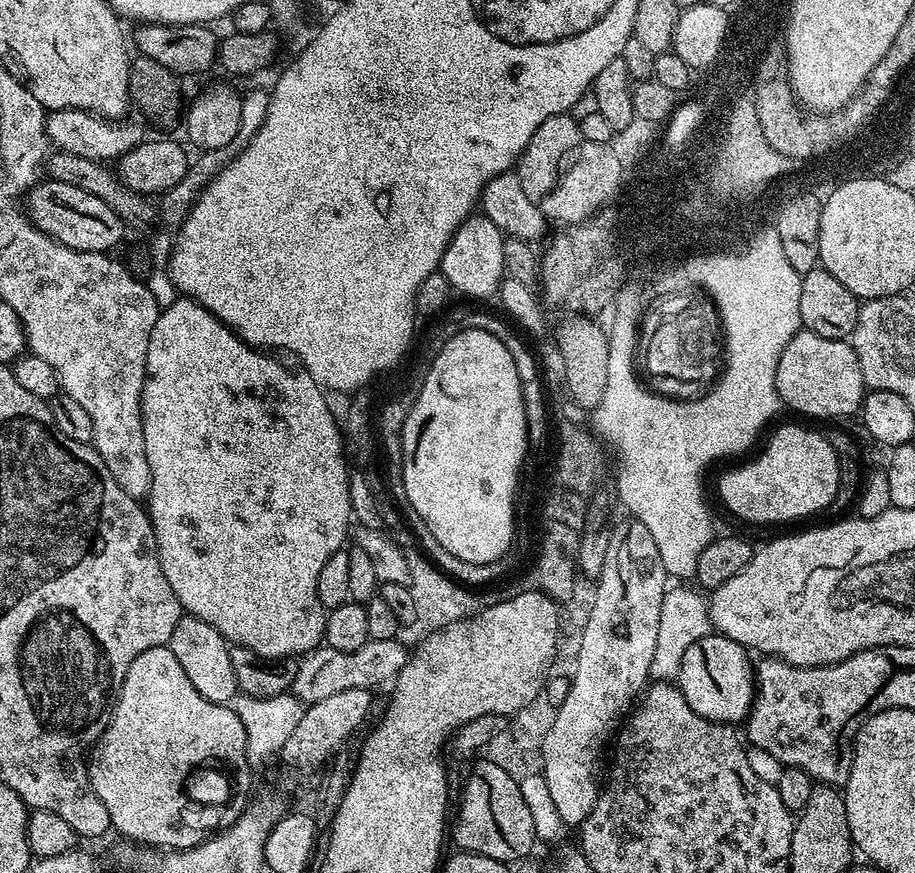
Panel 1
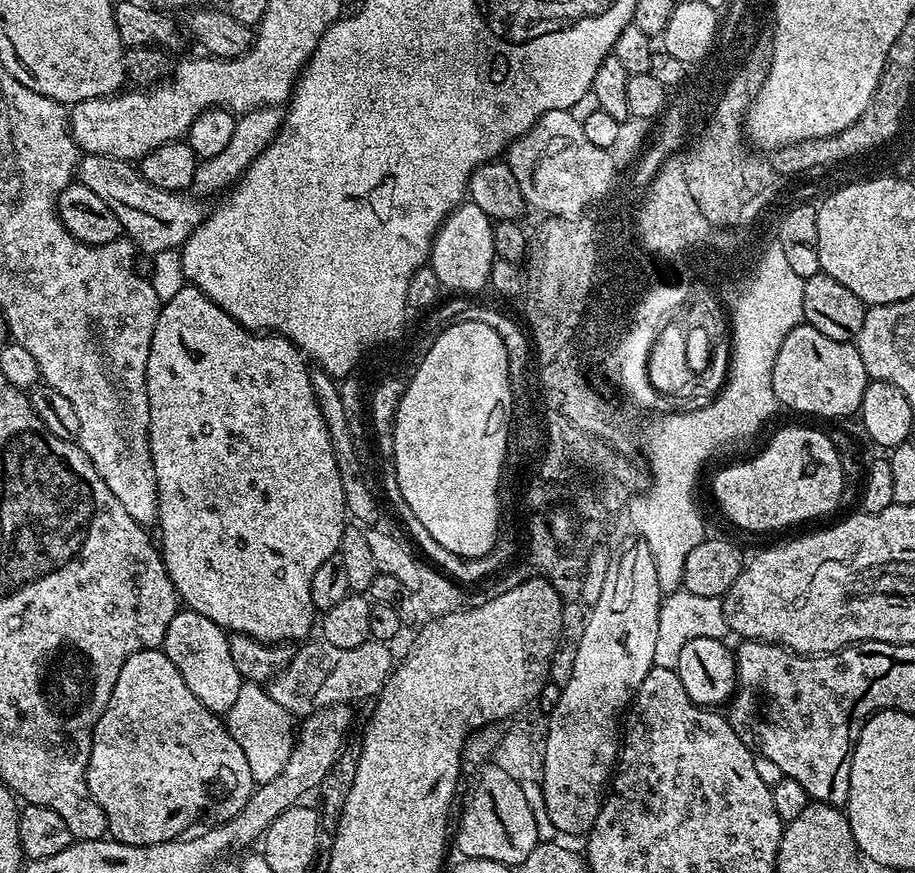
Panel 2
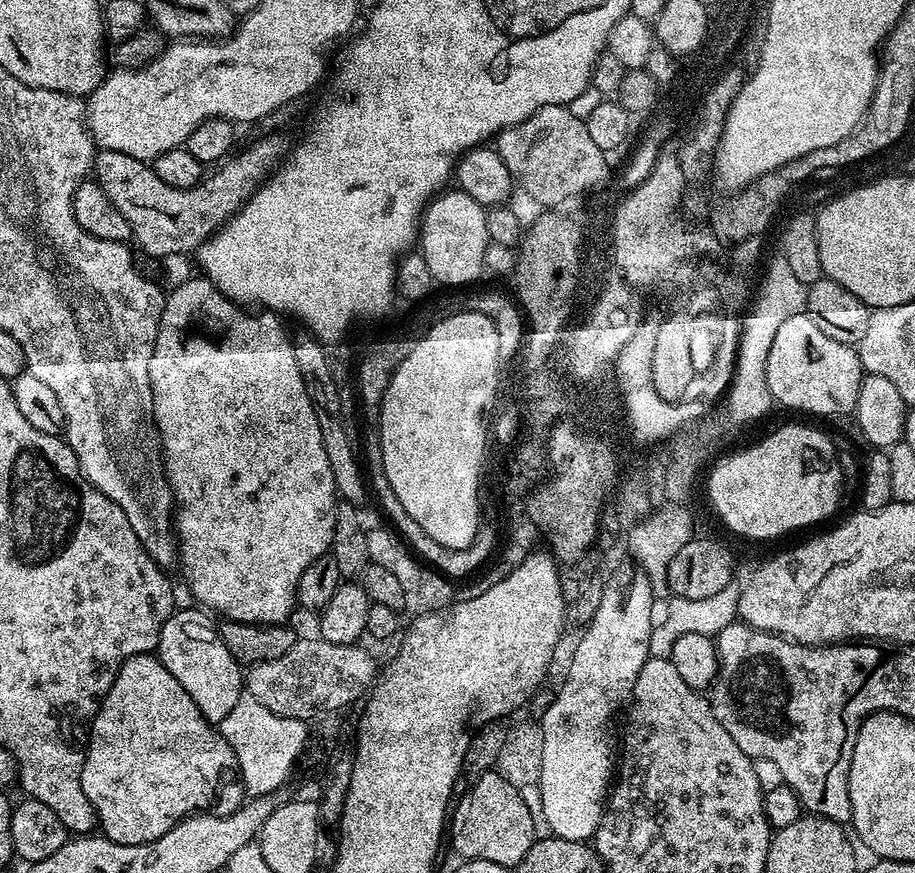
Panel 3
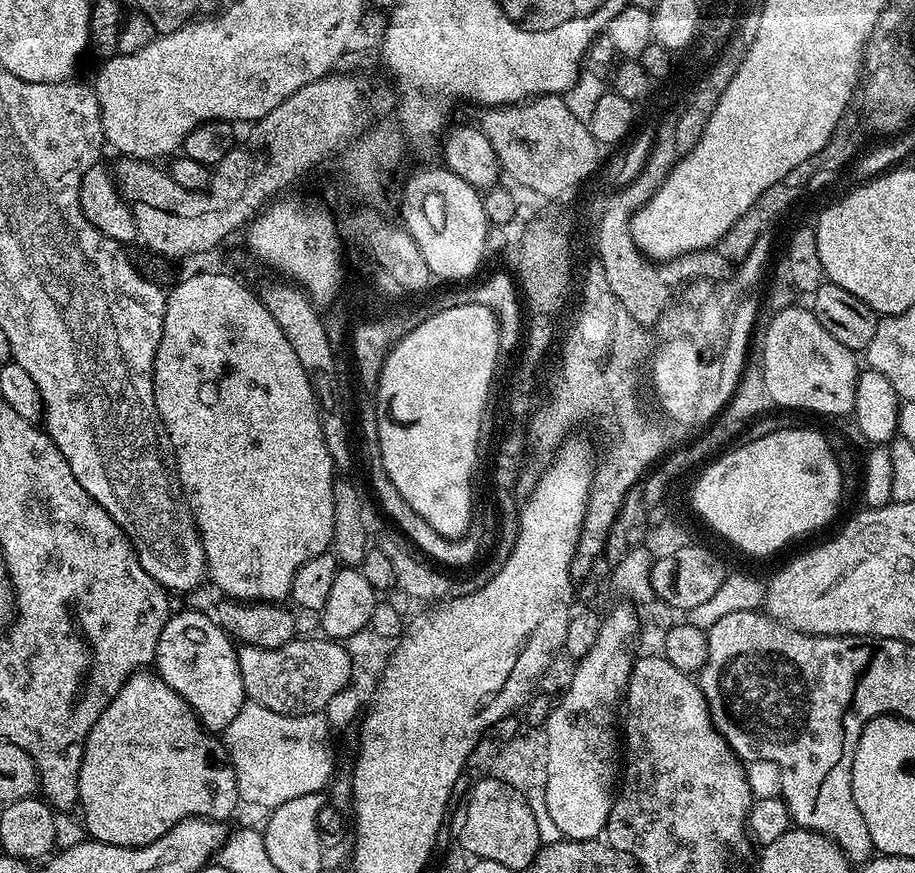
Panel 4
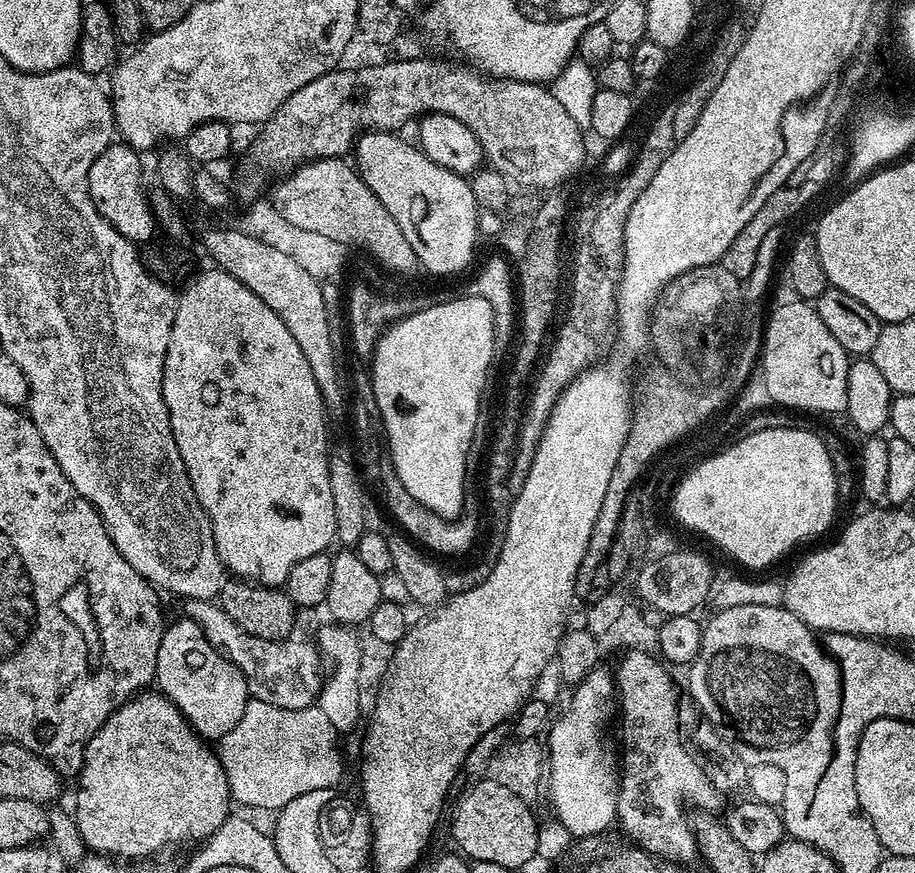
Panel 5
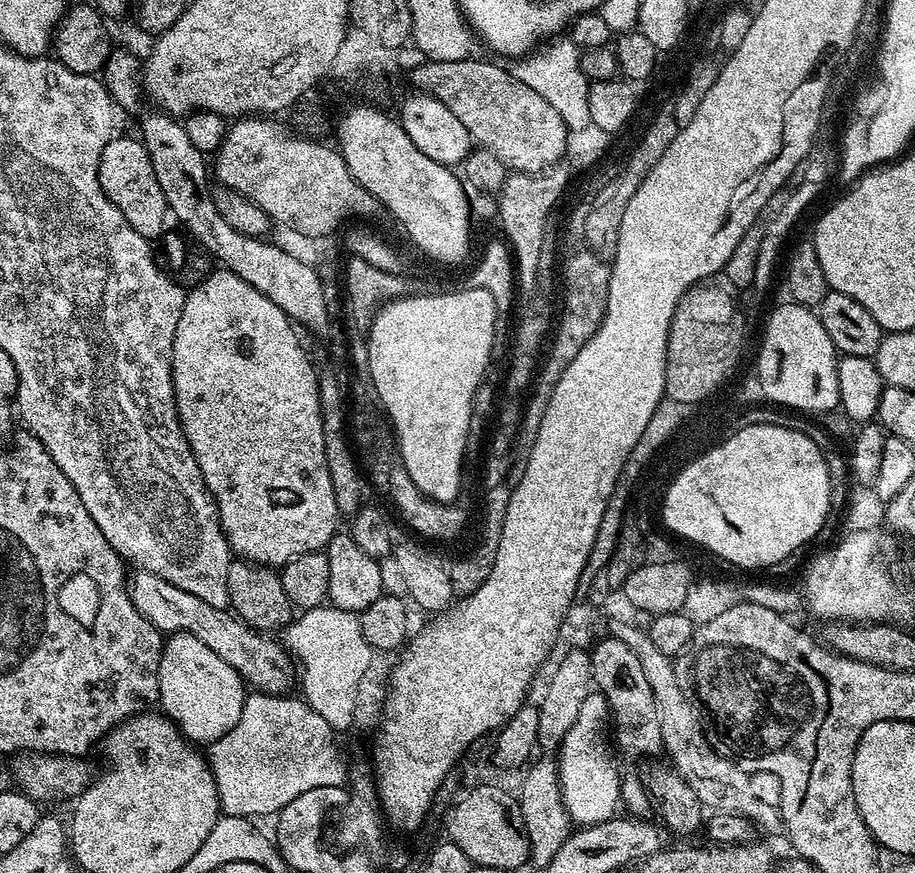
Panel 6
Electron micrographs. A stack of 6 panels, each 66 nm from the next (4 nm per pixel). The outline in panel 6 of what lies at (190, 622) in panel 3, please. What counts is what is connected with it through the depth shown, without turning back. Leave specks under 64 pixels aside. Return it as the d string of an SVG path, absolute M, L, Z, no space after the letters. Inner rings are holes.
M173 632L165 639L158 666L158 682L158 704L163 715L189 742L197 746L218 742L218 738L227 734L242 714L246 685L238 670L234 670L230 662L222 662L210 646L185 632Z

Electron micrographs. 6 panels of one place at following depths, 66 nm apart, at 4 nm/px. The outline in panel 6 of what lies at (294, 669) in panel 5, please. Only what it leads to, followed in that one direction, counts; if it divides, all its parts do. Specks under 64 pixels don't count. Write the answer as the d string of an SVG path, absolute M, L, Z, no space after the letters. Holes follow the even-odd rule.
M143 570L133 573L130 591L134 606L162 634L185 632L198 638L198 642L210 646L222 662L230 662L249 689L269 692L271 696L285 695L291 689L288 687L292 684L294 660L283 643L275 644L271 635L252 631L231 611L215 608L210 602L202 602L202 598L194 598L194 594L186 594L186 590L178 590L178 586L166 582L166 578L158 578Z

